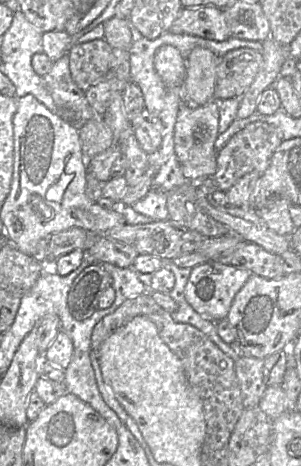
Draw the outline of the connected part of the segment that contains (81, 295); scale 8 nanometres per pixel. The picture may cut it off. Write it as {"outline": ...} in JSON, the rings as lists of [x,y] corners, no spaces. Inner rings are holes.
{"outline":[[[92,263],[73,282],[68,294],[68,308],[77,321],[88,319],[97,309],[103,292],[112,286],[112,277],[102,263]]]}

